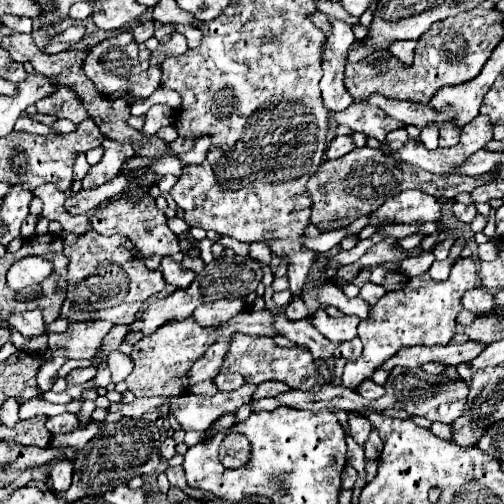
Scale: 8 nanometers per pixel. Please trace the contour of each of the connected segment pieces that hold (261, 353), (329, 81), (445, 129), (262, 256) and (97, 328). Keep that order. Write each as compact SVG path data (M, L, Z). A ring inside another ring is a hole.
M234 334L224 356L220 372L230 374L238 372L250 384L260 384L266 380L280 380L294 390L310 390L318 382L318 370L314 358L308 350L288 350L280 348L274 338L268 336L248 336L248 334Z
M330 18L330 22L332 22L332 36L326 40L326 50L322 58L324 76L320 80L320 90L326 108L344 110L354 102L352 96L348 96L348 90L344 88L344 66L346 66L344 58L350 44L354 42L354 32L342 20Z
M444 122L440 124L440 146L454 146L458 142L458 134L460 134L460 128L450 124L450 122Z
M252 242L248 254L250 254L254 260L260 260L260 262L264 262L264 264L270 264L270 260L272 260L272 252L270 252L270 248L268 248L266 244Z
M72 322L64 334L50 334L50 348L64 346L68 358L94 358L102 338L110 332L112 322Z

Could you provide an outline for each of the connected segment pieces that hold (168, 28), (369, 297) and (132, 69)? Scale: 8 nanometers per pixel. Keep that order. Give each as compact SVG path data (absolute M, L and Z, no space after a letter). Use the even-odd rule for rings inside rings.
M164 24L162 28L158 28L154 32L154 36L160 40L160 48L154 52L156 56L160 52L164 52L166 56L180 56L184 50L188 50L186 36L182 32L178 32L176 24Z
M366 282L366 284L360 288L360 296L362 296L362 300L366 300L370 306L376 304L376 302L380 300L380 296L384 296L384 294L386 294L384 286L374 284L374 282Z
M120 32L118 36L98 42L90 50L82 68L92 78L96 90L110 98L120 98L120 96L124 96L124 92L130 92L136 98L146 98L156 88L160 88L160 68L158 66L150 66L148 70L140 68L138 44L134 42L134 36L130 32Z

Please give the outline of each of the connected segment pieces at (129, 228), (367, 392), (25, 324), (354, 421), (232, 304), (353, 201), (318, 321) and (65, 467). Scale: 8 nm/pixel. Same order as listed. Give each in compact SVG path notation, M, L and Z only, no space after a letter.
M114 196L104 202L100 202L94 212L92 212L92 228L104 236L110 234L124 234L132 240L136 250L142 254L146 260L146 266L150 270L156 270L160 266L162 256L172 256L176 262L184 258L178 246L176 234L168 228L166 224L166 215L162 210L156 208L152 196L142 196L140 200L128 200L124 196Z
M364 380L364 382L362 382L362 384L360 384L360 386L356 388L356 390L358 390L358 392L360 392L360 394L362 394L364 398L368 396L368 400L372 400L372 398L380 398L380 396L384 394L384 390L382 390L382 386L378 386L378 384L374 384L374 382L370 382L370 380L368 380L368 382Z
M36 308L36 310L30 310L30 312L22 312L22 314L18 314L18 312L14 312L8 320L6 320L6 324L8 324L8 328L10 330L18 330L22 336L26 336L26 338L30 338L30 336L40 336L40 334L44 334L46 330L46 324L44 324L44 320L42 320L42 312Z
M348 412L348 426L350 426L350 434L352 438L358 442L358 444L364 444L366 438L368 438L368 432L370 432L370 424L368 420L364 420L362 416L356 416L354 412Z
M244 298L221 299L212 302L212 304L202 304L200 308L196 308L192 318L201 326L217 327L228 323L232 317L241 313L244 309L248 309Z
M354 148L352 152L336 158L336 160L324 160L316 174L310 176L306 184L306 192L312 200L312 216L310 222L320 232L330 232L338 228L346 228L356 218L366 216L380 208L386 198L396 196L404 190L418 188L426 194L432 194L434 198L454 198L458 192L472 192L472 188L486 182L488 176L436 176L422 168L416 168L412 164L404 164L400 160L394 160L390 156L384 156L376 148Z
M322 308L314 312L312 316L312 324L314 328L324 334L330 342L344 342L356 336L356 326L360 324L360 320L356 320L356 316L342 316L342 318L332 318L328 316Z
M62 460L62 462L54 464L54 468L50 470L50 480L52 480L52 490L56 490L56 492L68 490L70 480L72 480L72 462Z

